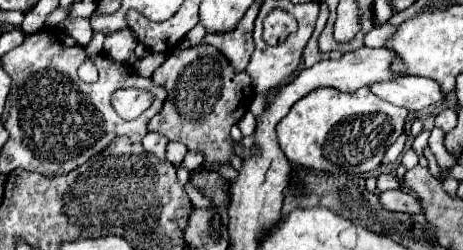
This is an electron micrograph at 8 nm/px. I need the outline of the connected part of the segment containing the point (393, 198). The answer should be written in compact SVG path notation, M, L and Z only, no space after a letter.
M402 188L382 192L382 194L380 194L380 204L382 204L386 210L392 210L392 212L406 212L406 214L424 212L422 200L418 200L414 194L406 192L406 190L402 190Z

